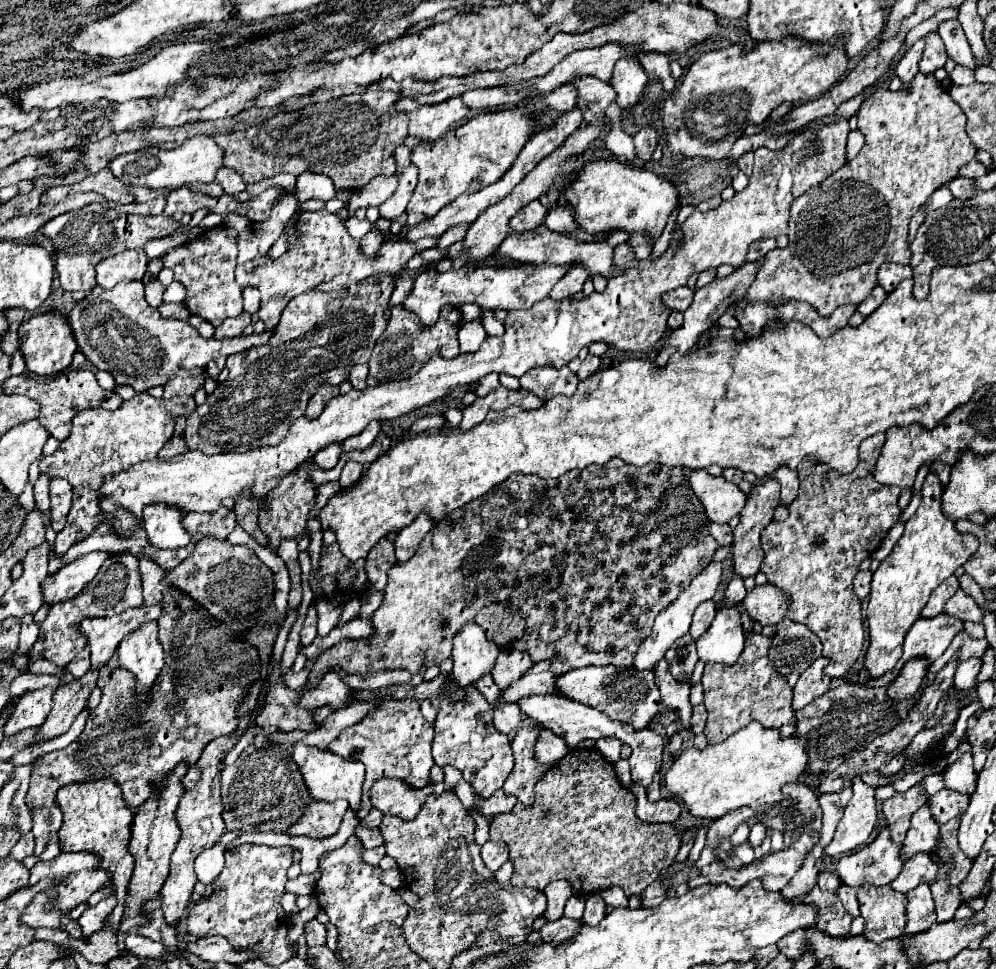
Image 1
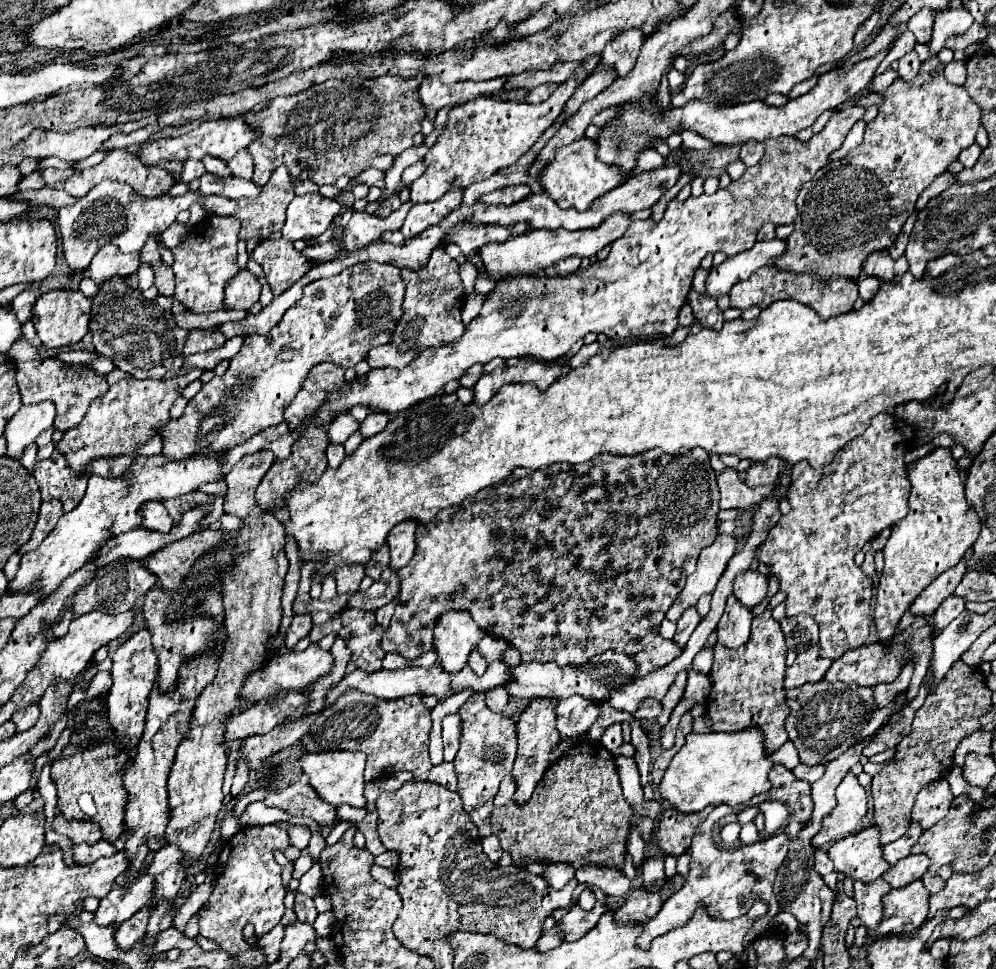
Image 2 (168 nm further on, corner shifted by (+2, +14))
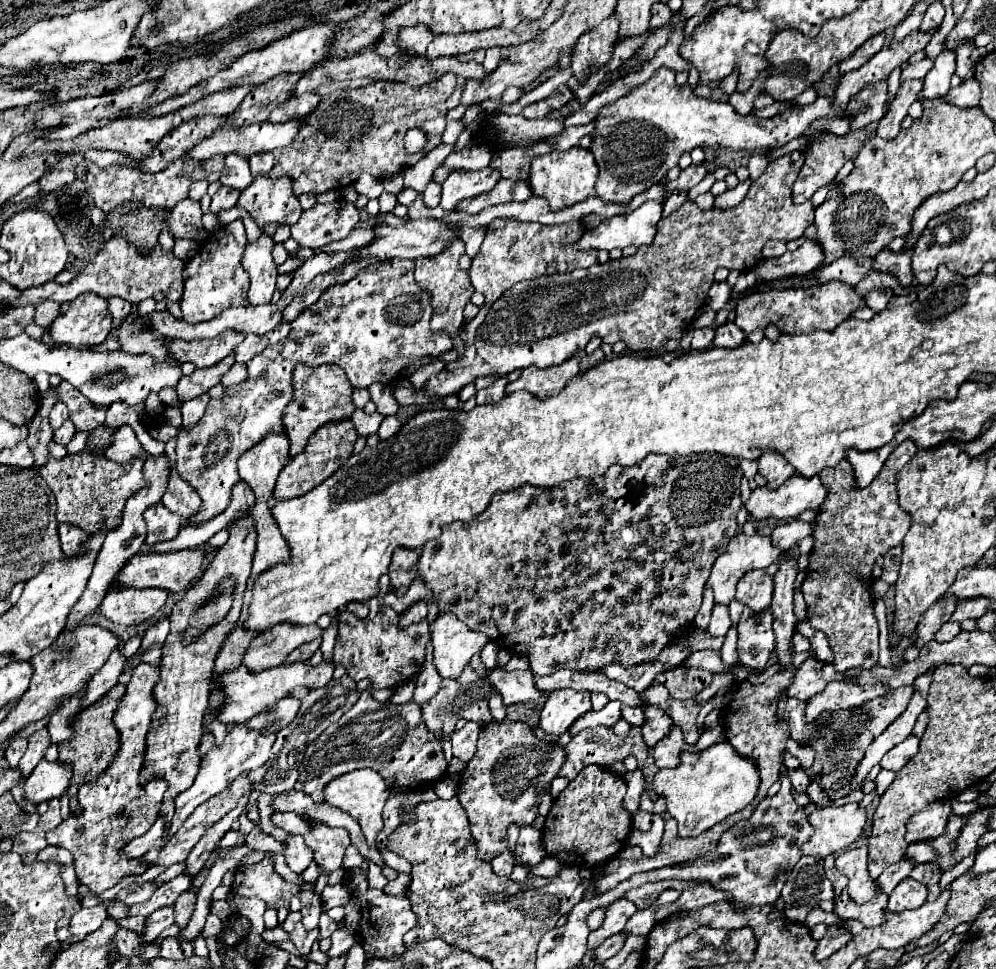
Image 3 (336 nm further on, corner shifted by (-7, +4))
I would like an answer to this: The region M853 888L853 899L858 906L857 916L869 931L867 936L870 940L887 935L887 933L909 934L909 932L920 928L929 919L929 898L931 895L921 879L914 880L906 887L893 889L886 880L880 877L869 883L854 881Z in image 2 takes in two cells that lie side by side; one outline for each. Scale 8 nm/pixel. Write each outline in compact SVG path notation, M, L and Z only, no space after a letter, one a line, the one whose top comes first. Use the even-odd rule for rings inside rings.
M881 877L869 883L854 881L853 888L853 899L858 906L857 916L867 931L874 932L884 915L883 896L893 888Z
M921 879L906 887L892 889L883 896L884 915L880 926L867 936L871 940L887 933L909 934L920 928L929 919L930 897Z

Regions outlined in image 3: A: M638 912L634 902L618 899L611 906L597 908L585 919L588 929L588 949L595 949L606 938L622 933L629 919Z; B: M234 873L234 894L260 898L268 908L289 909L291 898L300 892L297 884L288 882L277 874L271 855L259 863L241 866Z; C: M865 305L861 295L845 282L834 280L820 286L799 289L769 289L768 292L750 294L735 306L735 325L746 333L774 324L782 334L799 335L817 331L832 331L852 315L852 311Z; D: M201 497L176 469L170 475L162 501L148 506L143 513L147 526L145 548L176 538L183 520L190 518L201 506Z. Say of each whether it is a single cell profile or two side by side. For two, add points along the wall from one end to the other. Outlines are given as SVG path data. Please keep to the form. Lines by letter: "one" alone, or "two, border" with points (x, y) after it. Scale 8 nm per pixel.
A: two, border (606, 907), (603, 921), (596, 929), (590, 931)
B: one
C: one
D: two, border (162, 501), (169, 510), (183, 519)

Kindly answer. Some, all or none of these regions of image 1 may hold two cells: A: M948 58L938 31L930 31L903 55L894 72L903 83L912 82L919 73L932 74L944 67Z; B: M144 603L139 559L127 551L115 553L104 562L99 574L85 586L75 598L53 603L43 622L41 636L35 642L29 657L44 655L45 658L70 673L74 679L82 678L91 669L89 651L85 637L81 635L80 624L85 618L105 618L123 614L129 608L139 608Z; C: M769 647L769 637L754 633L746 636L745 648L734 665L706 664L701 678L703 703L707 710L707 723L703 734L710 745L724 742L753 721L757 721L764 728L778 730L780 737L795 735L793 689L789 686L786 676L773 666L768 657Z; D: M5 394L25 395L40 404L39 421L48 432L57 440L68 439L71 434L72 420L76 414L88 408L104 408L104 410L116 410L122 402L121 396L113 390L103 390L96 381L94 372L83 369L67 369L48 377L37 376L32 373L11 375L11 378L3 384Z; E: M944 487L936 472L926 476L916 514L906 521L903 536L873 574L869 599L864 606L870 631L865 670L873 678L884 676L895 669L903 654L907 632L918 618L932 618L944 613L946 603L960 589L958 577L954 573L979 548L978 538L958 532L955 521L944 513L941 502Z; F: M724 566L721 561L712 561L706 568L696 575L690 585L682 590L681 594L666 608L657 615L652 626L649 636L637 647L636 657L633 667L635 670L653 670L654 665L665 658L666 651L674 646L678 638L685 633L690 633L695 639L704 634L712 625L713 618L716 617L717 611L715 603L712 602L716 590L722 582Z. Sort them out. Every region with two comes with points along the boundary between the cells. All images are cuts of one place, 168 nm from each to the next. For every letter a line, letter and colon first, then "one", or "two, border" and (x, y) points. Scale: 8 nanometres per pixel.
A: two, border (923, 39), (923, 48), (918, 62), (919, 72)
B: two, border (85, 645), (77, 656), (62, 668)
C: one
D: one
E: two, border (953, 575), (946, 577), (931, 592), (921, 608), (921, 616)
F: two, border (711, 600), (702, 601), (695, 608), (689, 632)

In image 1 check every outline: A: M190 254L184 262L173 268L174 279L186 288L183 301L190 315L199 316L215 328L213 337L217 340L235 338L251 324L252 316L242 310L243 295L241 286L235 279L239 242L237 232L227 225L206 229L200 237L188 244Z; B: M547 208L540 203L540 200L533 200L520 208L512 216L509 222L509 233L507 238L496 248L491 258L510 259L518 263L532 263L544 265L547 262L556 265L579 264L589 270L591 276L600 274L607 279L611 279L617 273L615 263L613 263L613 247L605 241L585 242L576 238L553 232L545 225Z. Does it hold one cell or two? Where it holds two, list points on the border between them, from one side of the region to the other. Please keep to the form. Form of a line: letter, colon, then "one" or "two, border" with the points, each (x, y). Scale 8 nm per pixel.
A: two, border (243, 311), (235, 316), (228, 317), (215, 328)
B: two, border (544, 222), (529, 232), (510, 232)

